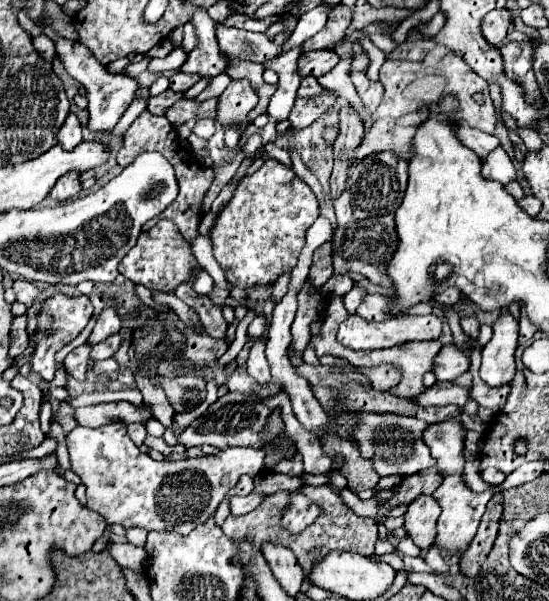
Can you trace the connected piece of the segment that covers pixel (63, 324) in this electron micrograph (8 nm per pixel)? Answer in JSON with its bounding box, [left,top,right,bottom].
[30,293,94,381]

